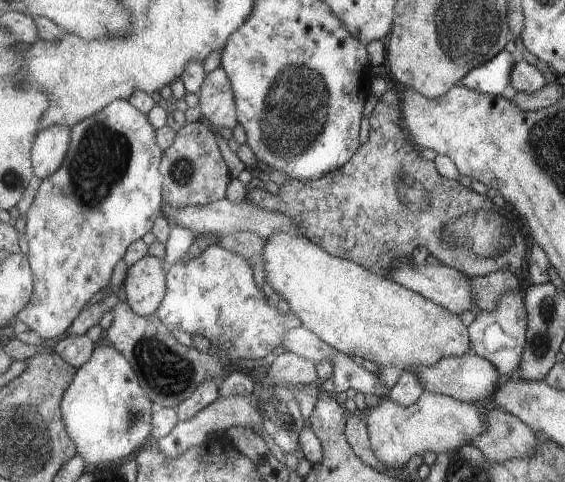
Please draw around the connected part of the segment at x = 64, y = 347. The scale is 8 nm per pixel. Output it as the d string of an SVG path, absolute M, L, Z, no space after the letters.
M81 334L59 337L55 341L50 342L49 345L53 348L53 352L63 358L65 363L77 369L89 359L97 343L89 340L85 334Z

